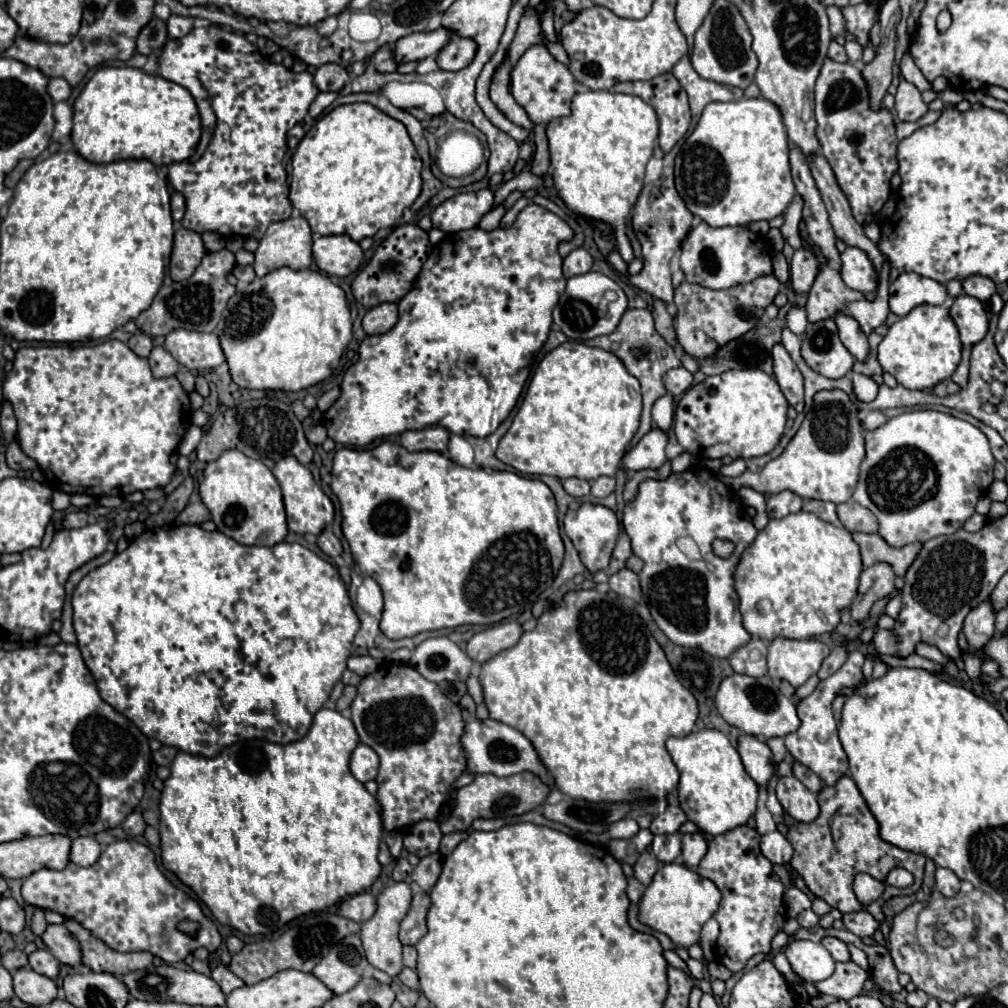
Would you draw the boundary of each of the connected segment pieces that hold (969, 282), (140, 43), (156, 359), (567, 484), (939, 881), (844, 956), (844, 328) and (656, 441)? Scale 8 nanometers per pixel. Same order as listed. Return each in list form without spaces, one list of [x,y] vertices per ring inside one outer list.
[[[970,275],[968,279],[962,281],[962,287],[968,295],[980,299],[980,301],[988,301],[994,293],[996,293],[996,285],[992,279],[984,277],[984,275]]]
[[[152,19],[138,35],[136,41],[136,51],[142,55],[150,55],[150,53],[158,53],[162,49],[162,45],[166,43],[168,35],[166,35],[166,25],[160,19]]]
[[[154,347],[148,361],[154,377],[174,377],[178,373],[178,361],[164,347]]]
[[[570,477],[570,479],[564,479],[562,485],[564,485],[566,493],[572,495],[572,497],[576,497],[576,499],[578,499],[578,497],[586,497],[586,495],[590,495],[590,483],[584,481],[584,479]]]
[[[936,869],[936,889],[944,895],[944,897],[952,897],[956,895],[956,891],[960,889],[960,879],[950,871],[950,869]]]
[[[824,937],[822,941],[822,947],[836,959],[836,961],[848,961],[850,959],[850,953],[846,949],[846,943],[836,939],[836,937]]]
[[[840,313],[836,317],[836,325],[840,327],[842,343],[852,353],[852,357],[856,361],[866,361],[868,355],[870,355],[870,345],[868,345],[868,337],[862,333],[860,325],[852,317],[848,317],[844,313]]]
[[[654,427],[640,439],[636,447],[632,447],[624,459],[622,467],[628,471],[640,471],[640,469],[656,469],[666,461],[666,445],[668,445],[668,435],[666,431]]]

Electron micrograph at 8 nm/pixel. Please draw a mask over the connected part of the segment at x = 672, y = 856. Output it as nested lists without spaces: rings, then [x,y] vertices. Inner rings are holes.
[[[666,833],[666,835],[656,835],[652,841],[652,851],[662,863],[672,863],[680,857],[682,853],[682,839],[680,833]]]

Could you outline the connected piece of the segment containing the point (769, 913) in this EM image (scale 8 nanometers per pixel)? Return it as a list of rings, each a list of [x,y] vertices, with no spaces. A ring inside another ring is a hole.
[[[740,825],[708,843],[708,853],[696,867],[696,873],[714,881],[722,891],[722,901],[714,919],[720,925],[716,943],[716,961],[726,965],[732,973],[740,971],[756,953],[768,953],[772,937],[786,921],[782,901],[784,885],[772,871],[772,863],[760,853],[760,835],[748,825]]]

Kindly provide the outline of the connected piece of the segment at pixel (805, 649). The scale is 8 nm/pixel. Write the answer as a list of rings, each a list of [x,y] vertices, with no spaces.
[[[776,637],[768,645],[768,669],[772,677],[786,679],[794,687],[806,683],[806,679],[818,673],[824,657],[830,653],[828,645],[816,639],[786,639]]]

